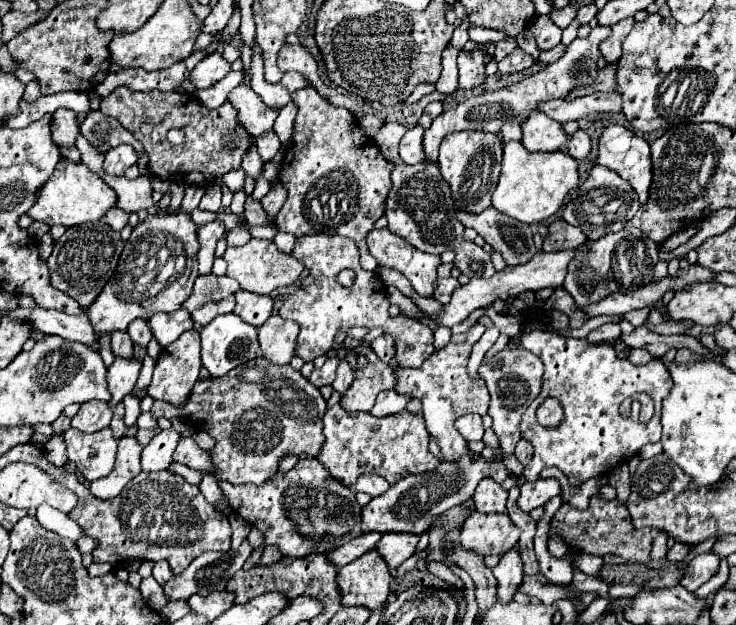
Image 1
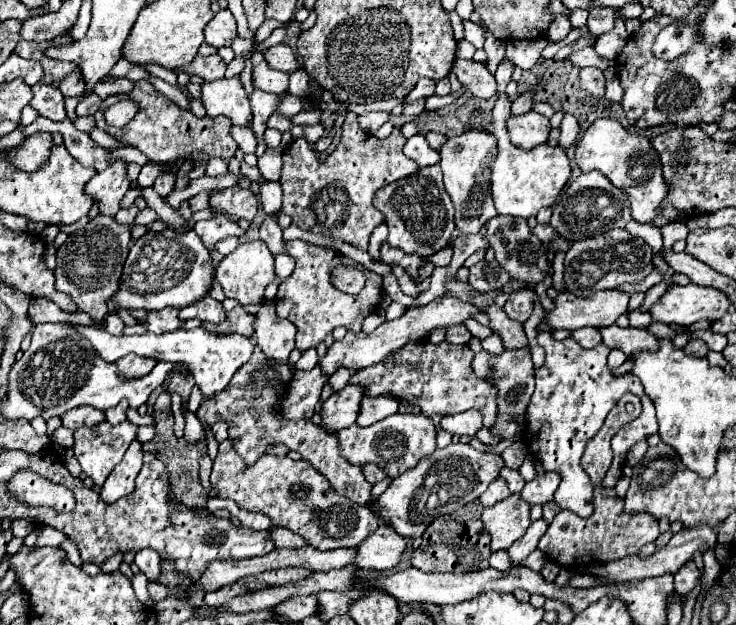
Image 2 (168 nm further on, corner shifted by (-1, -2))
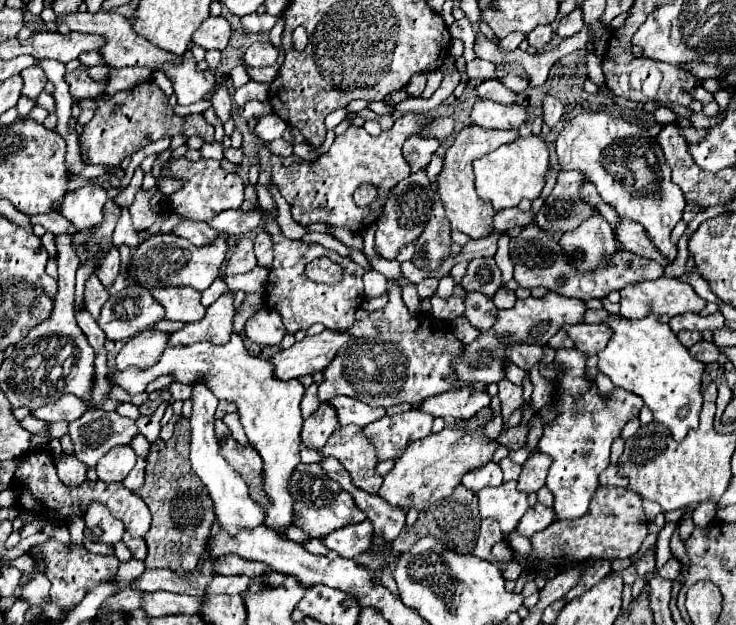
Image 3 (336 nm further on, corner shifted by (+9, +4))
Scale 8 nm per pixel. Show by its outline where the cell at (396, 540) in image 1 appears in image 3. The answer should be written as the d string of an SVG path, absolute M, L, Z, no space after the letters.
M362 521L362 523L356 523L356 525L348 525L348 527L342 527L330 535L326 535L322 539L322 543L336 551L340 557L346 557L346 559L356 559L358 555L370 551L372 547L372 537L374 537L374 529L370 525L370 521Z

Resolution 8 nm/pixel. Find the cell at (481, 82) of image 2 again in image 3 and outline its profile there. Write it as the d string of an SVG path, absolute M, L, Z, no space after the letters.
M498 79L482 81L482 85L476 87L476 95L480 99L492 99L498 103L516 103L516 93L506 89Z

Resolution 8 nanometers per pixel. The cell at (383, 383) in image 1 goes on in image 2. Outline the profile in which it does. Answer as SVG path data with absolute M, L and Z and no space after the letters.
M344 387L342 391L330 395L328 401L322 405L322 423L328 433L338 433L344 427L350 427L356 421L356 415L360 411L360 399L364 393L358 387Z

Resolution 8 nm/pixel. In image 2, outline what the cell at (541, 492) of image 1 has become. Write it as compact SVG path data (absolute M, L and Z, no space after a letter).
M546 471L536 475L532 481L528 481L520 495L530 505L546 505L548 501L552 501L554 491L558 489L558 483L560 483L560 475L554 471Z

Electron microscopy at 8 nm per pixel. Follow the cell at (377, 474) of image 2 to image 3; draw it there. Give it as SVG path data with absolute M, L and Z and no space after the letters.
M346 425L336 429L328 443L322 447L322 453L336 457L350 473L354 485L368 493L378 493L382 485L382 477L374 473L378 459L374 447L370 441L366 441L360 427Z

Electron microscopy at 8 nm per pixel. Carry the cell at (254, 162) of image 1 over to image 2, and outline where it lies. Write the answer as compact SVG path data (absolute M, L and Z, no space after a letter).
M232 125L230 135L234 137L234 141L238 143L238 147L240 147L244 153L256 153L256 137L254 137L252 131L248 131L248 129L244 129L244 127Z

